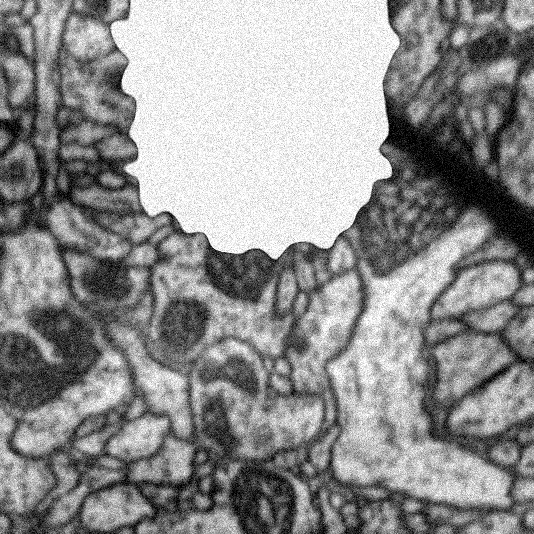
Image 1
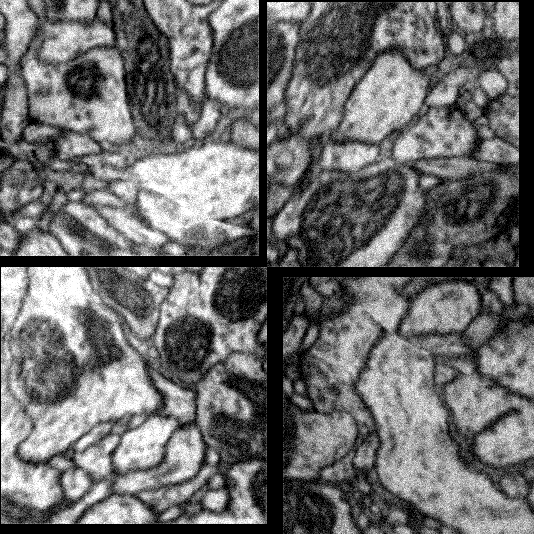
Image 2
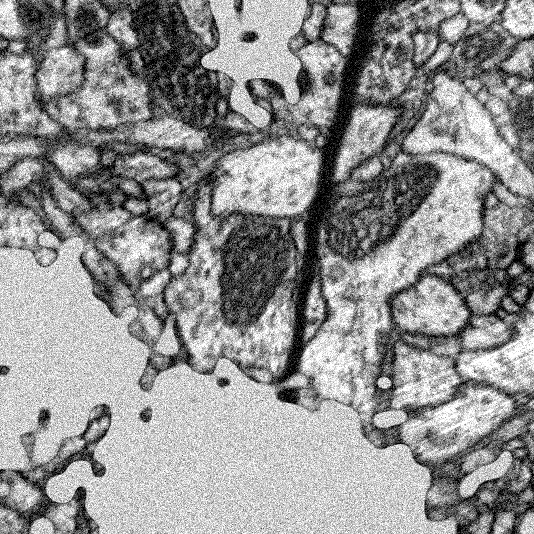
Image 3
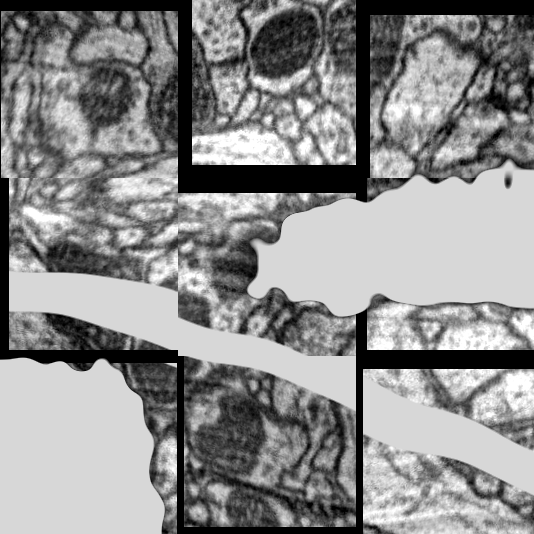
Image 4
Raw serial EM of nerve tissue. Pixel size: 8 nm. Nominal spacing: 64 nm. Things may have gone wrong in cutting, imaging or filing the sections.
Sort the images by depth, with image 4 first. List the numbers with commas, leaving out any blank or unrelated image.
4, 2, 1, 3

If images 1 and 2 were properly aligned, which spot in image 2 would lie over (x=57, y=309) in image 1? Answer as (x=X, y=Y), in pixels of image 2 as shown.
(x=82, y=298)

